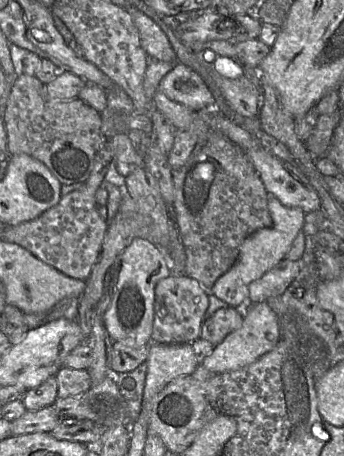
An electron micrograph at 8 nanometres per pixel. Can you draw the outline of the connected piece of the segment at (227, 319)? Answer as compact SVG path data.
M233 307L219 308L203 322L200 338L216 346L243 322L243 310Z

